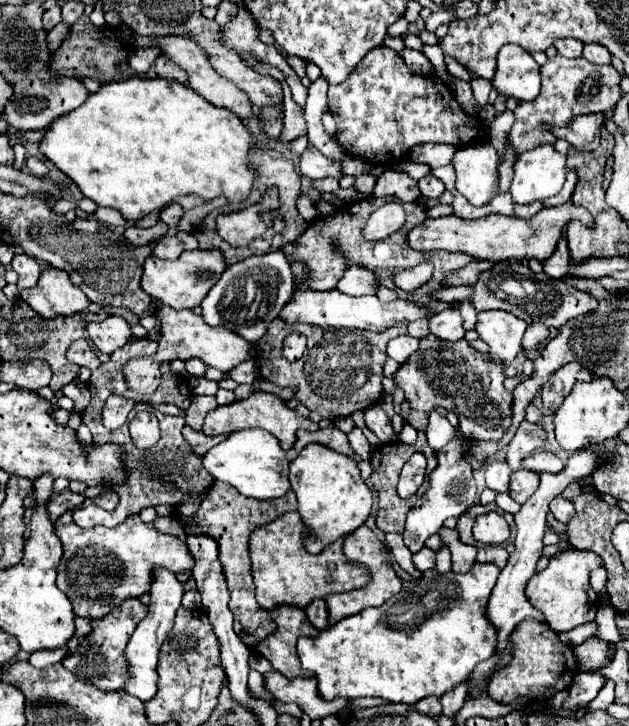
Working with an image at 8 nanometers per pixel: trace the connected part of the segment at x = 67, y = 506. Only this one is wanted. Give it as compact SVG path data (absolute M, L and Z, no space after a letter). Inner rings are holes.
M64 491L64 493L60 493L60 495L54 495L52 501L48 503L48 515L50 515L50 521L54 523L58 515L62 517L62 513L74 509L74 507L80 505L84 499L86 499L84 495L80 495L80 493L72 493L72 491Z

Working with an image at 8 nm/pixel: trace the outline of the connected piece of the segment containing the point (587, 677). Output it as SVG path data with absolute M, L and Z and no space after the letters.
M594 671L594 673L576 673L572 685L568 687L570 695L564 701L564 709L586 707L598 695L598 691L604 687L604 683L606 683L606 677L598 671Z

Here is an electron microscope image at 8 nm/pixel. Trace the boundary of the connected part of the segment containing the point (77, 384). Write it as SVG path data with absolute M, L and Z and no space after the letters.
M74 379L72 383L68 383L62 389L62 393L68 395L70 399L74 399L74 403L76 403L76 409L74 411L78 411L78 413L82 413L86 409L86 405L90 403L90 391L88 391L86 383L82 383L80 379Z

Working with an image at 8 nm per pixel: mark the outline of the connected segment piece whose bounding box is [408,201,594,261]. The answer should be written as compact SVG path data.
M568 201L558 207L544 207L530 219L518 219L518 217L496 215L496 213L474 219L474 221L462 219L456 215L448 215L440 219L426 219L422 225L414 227L408 233L408 243L412 249L418 249L418 251L430 251L430 249L462 251L486 261L504 261L504 259L526 261L530 257L544 261L554 253L558 241L566 233L568 221L572 219L582 221L582 225L594 225L594 217L590 217L586 209Z

